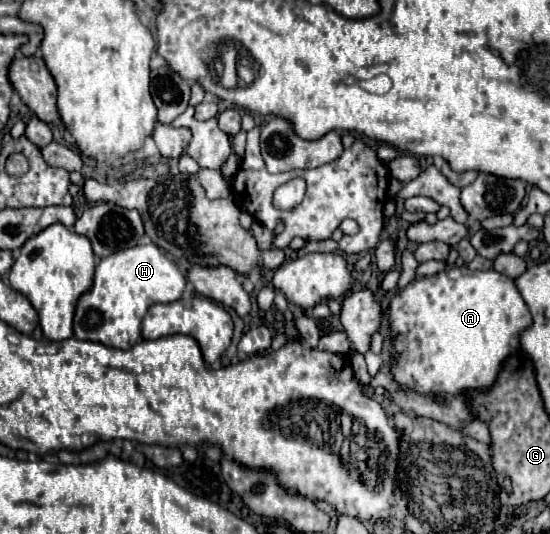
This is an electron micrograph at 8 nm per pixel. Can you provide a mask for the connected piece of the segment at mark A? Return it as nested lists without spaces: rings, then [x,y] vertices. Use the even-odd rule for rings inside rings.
[[[450,266],[438,274],[416,278],[398,290],[385,311],[392,340],[392,378],[400,388],[444,400],[446,394],[466,396],[470,390],[488,390],[504,360],[520,350],[520,334],[532,326],[532,316],[518,294],[516,282],[496,270],[468,270]]]

